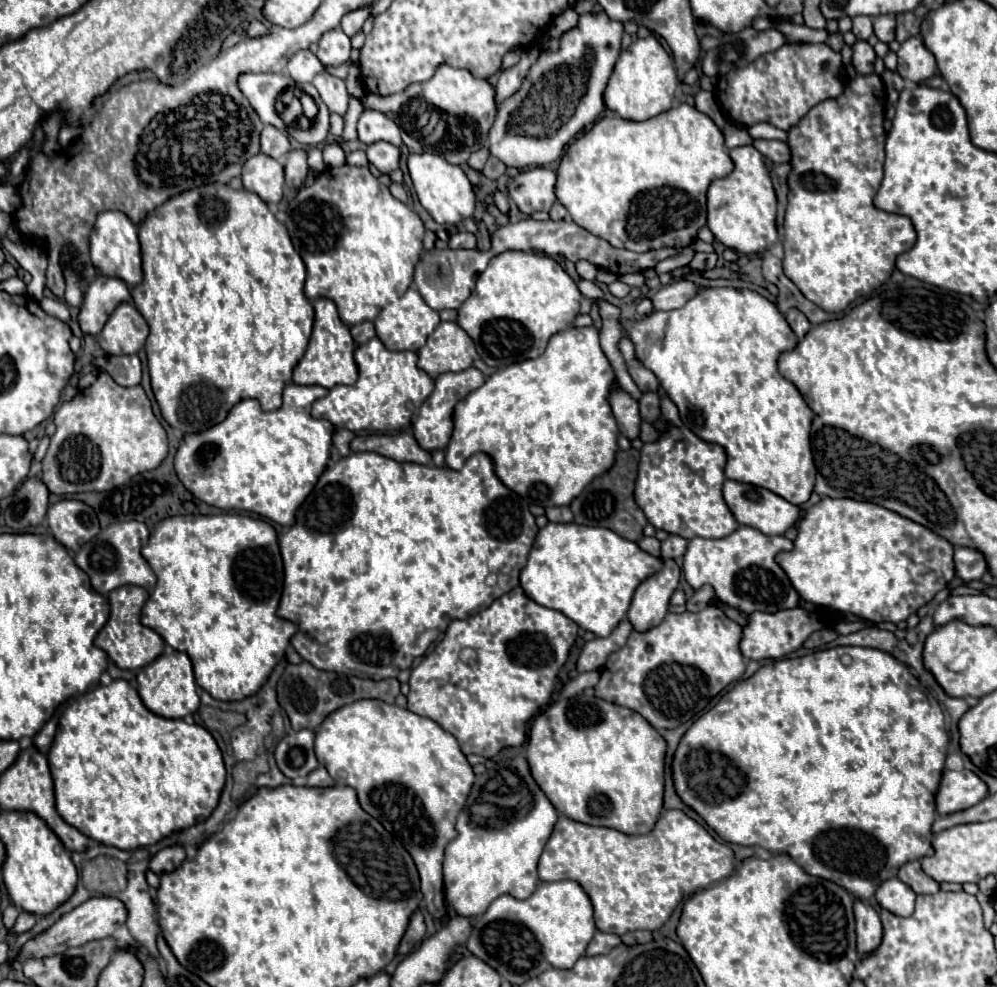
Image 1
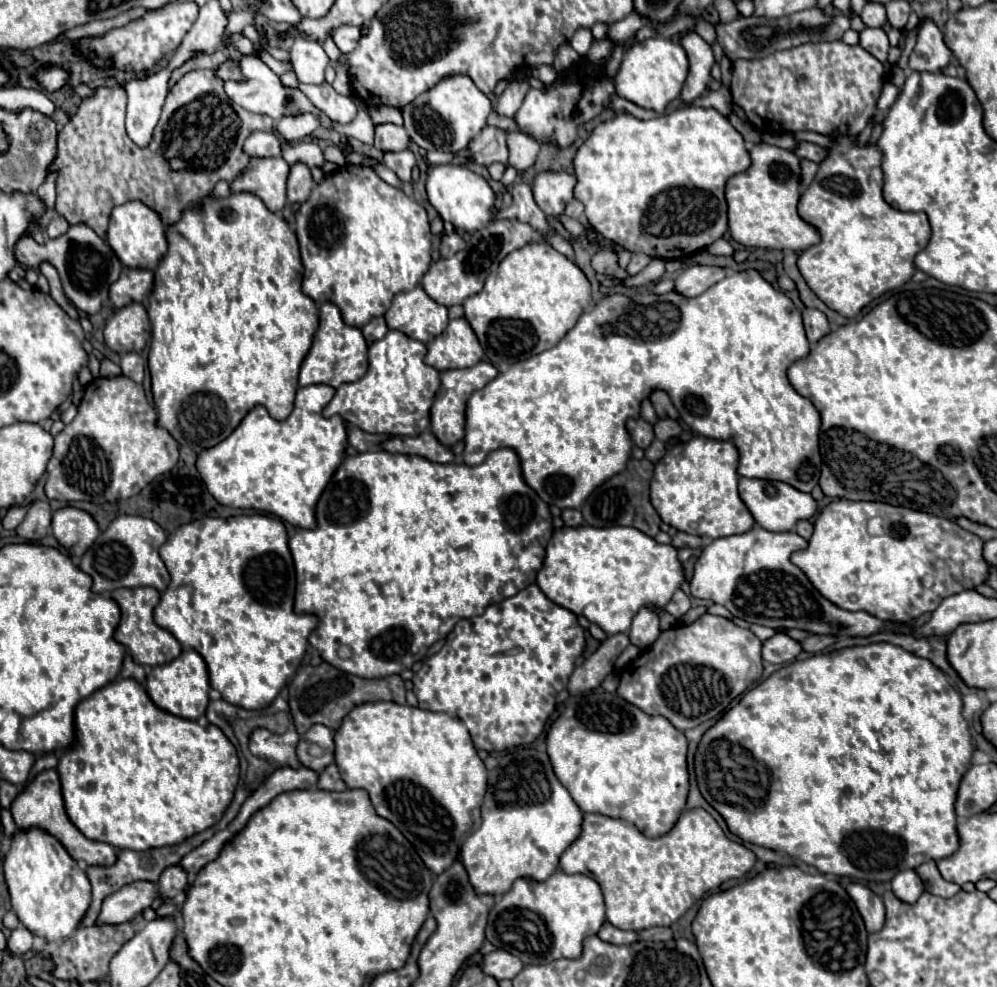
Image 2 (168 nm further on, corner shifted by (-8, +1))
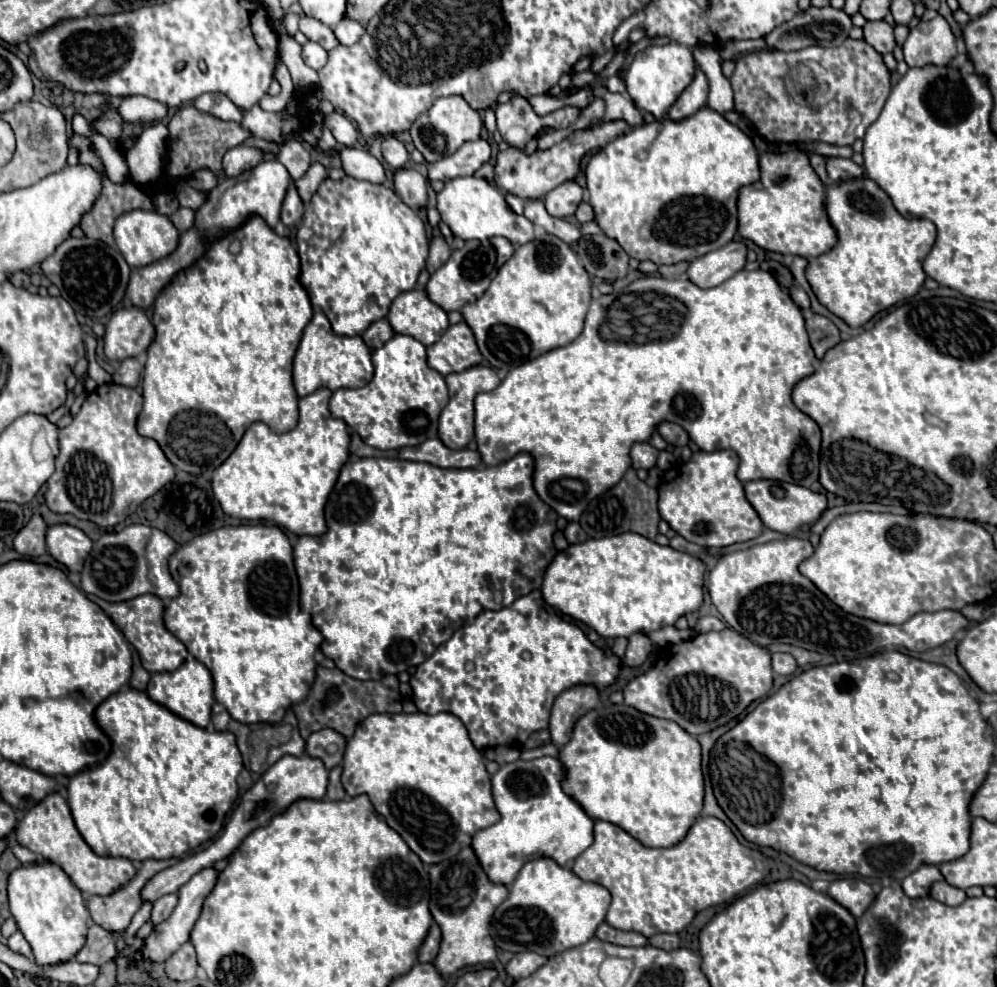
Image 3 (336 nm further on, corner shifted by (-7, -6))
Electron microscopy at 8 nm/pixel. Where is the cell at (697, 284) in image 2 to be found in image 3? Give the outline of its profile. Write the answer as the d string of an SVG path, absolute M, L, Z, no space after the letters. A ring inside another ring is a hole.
M730 241L726 247L706 253L704 257L690 263L686 275L700 287L710 289L718 287L722 281L738 273L746 263L746 245L742 241Z

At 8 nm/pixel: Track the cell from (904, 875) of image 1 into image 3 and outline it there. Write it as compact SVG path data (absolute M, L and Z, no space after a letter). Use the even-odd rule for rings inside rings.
M936 881L930 887L930 897L944 903L944 905L960 905L966 899L966 893L958 887L946 885L946 881Z

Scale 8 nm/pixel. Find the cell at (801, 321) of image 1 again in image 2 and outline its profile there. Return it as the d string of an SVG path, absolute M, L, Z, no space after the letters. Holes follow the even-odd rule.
M805 308L803 310L803 324L805 324L805 332L807 332L807 340L811 344L819 342L819 338L827 336L831 330L829 330L829 322L827 322L827 316L821 312L821 310L811 310L811 308Z

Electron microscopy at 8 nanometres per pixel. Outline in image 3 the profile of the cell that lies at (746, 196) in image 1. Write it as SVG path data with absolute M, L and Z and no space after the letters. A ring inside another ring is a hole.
M786 151L760 155L760 181L744 185L738 193L738 235L752 241L760 249L798 257L818 257L834 247L836 231L824 211L824 185L812 171L806 153Z

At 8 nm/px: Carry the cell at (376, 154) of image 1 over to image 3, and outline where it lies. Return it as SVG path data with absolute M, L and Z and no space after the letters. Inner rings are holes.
M396 169L394 173L394 189L400 195L400 199L410 205L414 211L418 211L420 207L426 205L428 195L426 195L426 187L428 187L428 179L424 175L420 175L416 169Z

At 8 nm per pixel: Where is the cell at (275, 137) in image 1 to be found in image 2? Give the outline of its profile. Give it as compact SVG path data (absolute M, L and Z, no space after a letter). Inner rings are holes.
M255 132L243 144L243 152L251 158L281 156L281 138L275 132Z

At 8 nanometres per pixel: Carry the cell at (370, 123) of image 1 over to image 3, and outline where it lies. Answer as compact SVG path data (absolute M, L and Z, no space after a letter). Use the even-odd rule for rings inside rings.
M392 135L382 141L382 155L384 155L384 159L386 159L392 167L396 167L396 169L404 167L404 165L408 163L408 159L410 159L406 147L404 147L396 137L392 137Z

